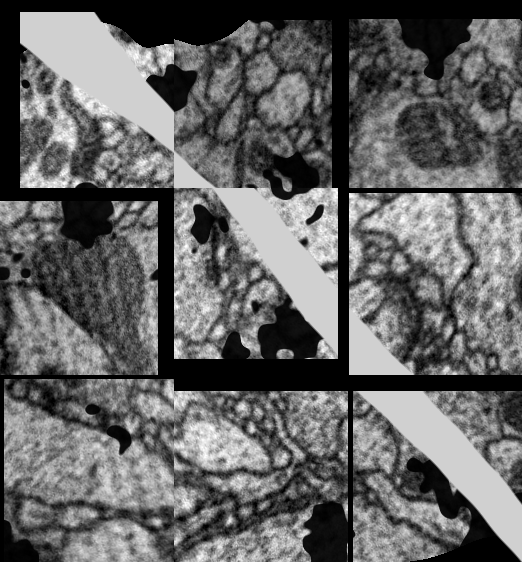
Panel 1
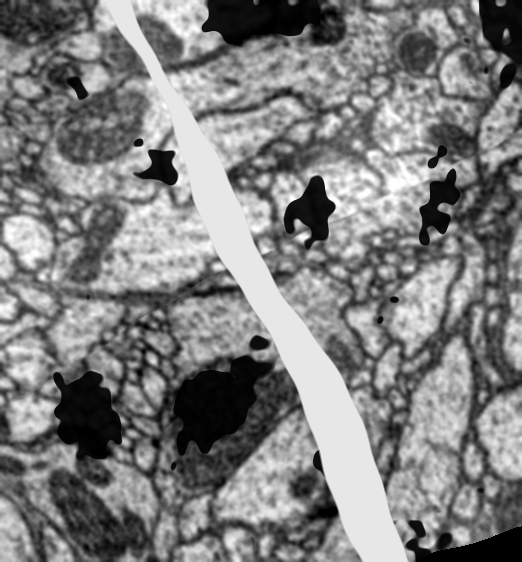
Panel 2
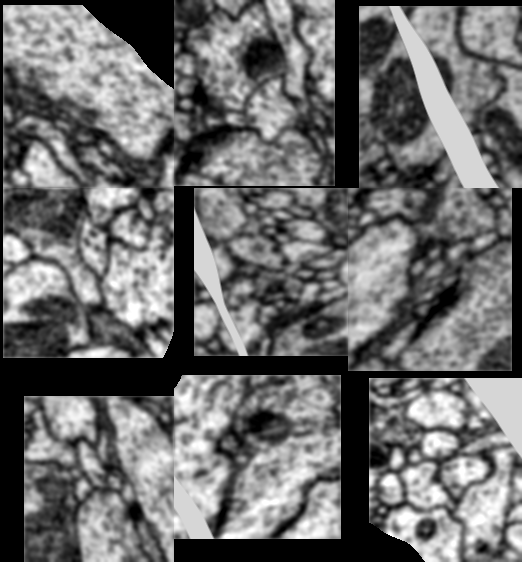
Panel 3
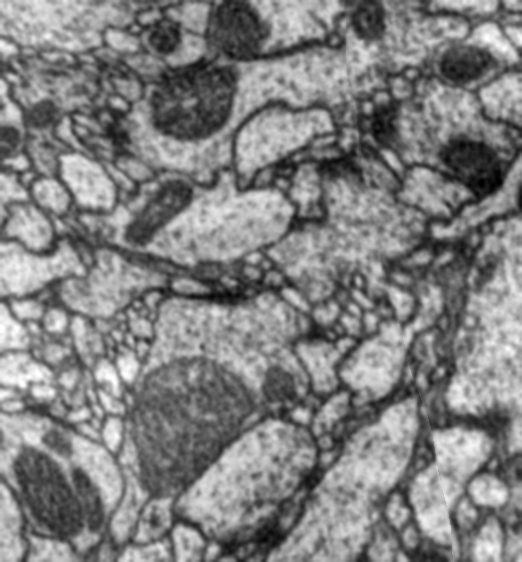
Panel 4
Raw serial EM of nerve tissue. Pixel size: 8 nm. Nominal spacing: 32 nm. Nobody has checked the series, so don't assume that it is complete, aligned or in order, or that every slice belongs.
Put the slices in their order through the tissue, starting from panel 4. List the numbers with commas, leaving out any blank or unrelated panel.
4, 3, 2, 1

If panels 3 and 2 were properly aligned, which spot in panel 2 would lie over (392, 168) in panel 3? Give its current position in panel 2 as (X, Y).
(37, 157)

